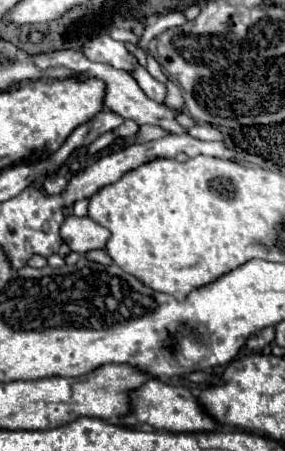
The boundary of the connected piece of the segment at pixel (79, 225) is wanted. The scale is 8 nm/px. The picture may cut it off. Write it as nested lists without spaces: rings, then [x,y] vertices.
[[[76,215],[66,217],[60,235],[72,251],[82,255],[92,249],[104,249],[106,239],[110,239],[110,231],[106,231],[106,227],[94,223],[90,217],[76,217]]]

